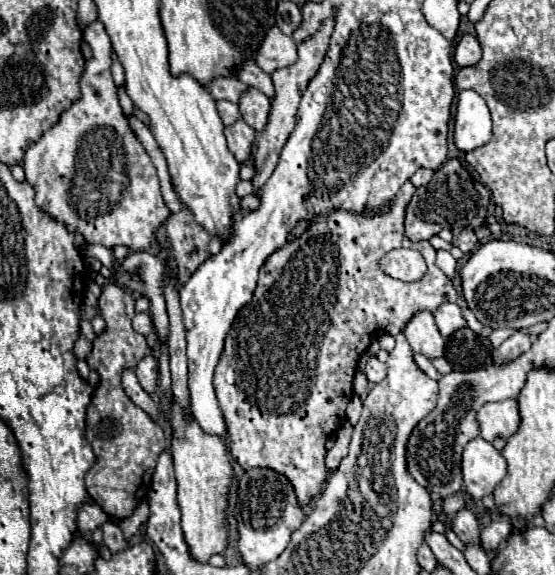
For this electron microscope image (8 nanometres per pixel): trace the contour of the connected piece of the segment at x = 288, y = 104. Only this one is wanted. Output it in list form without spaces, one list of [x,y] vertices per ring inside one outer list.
[[[330,17],[320,25],[320,29],[310,39],[298,43],[298,61],[294,65],[272,73],[272,81],[274,81],[274,87],[276,87],[276,97],[272,101],[272,111],[270,111],[270,117],[268,117],[268,125],[260,133],[258,145],[254,149],[254,167],[256,167],[256,175],[252,179],[254,191],[262,189],[262,185],[268,181],[268,177],[272,175],[272,171],[274,171],[274,167],[278,163],[280,149],[282,149],[282,145],[286,143],[286,139],[290,137],[290,133],[292,133],[292,129],[296,125],[296,111],[298,111],[300,97],[302,97],[304,89],[308,87],[310,79],[316,75],[320,63],[324,61],[324,55],[326,55],[328,45],[330,45],[330,33],[332,31],[334,31],[334,19]]]

